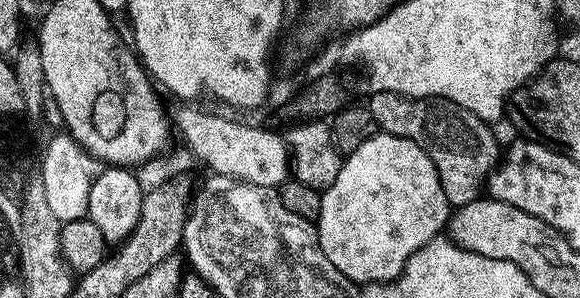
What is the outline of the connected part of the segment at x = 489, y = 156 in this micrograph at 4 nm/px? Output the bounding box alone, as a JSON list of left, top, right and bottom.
[366,91,500,206]

